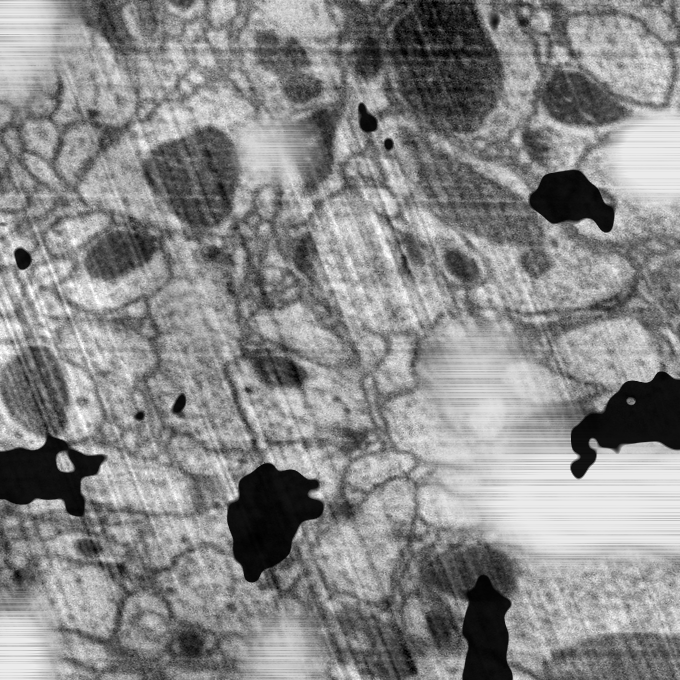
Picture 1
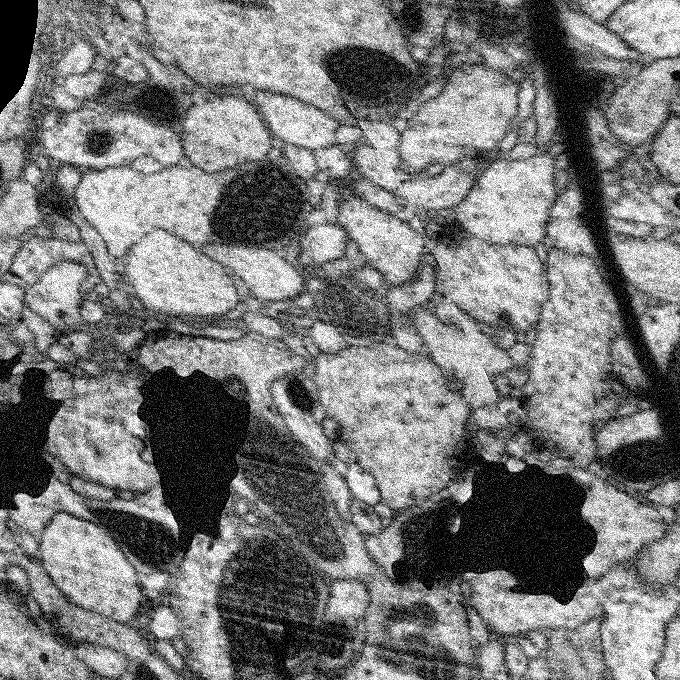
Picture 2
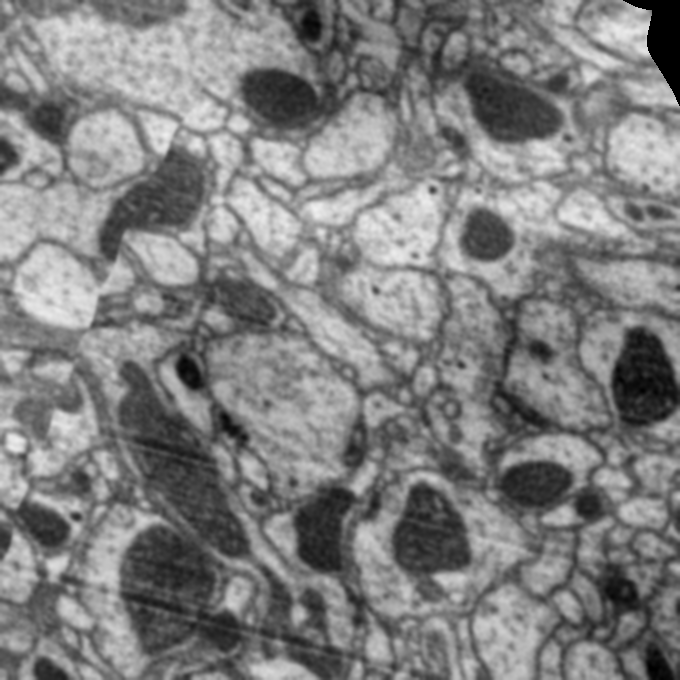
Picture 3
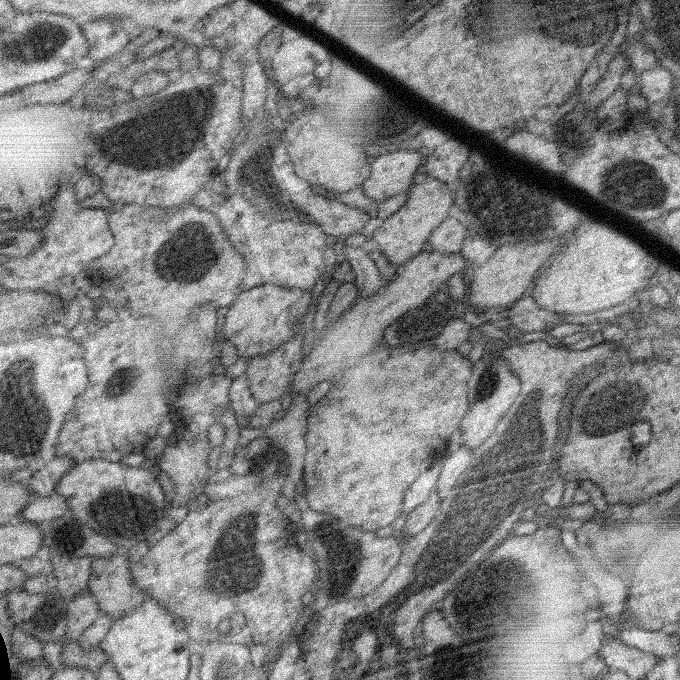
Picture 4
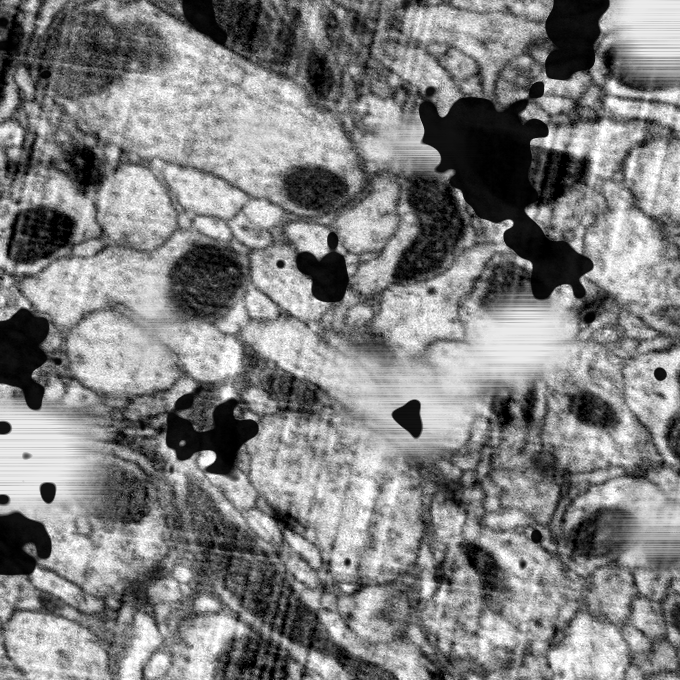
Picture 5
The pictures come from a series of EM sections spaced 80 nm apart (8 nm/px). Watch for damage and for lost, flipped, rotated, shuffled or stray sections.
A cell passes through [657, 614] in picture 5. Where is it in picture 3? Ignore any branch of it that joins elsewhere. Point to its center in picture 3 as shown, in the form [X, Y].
[579, 582]

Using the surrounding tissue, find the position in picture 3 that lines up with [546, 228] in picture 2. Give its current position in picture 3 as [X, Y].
[440, 252]

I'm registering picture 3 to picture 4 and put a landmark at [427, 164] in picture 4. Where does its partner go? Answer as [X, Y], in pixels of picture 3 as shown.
[247, 149]

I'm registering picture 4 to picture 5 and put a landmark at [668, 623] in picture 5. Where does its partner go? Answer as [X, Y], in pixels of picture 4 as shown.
[65, 610]

